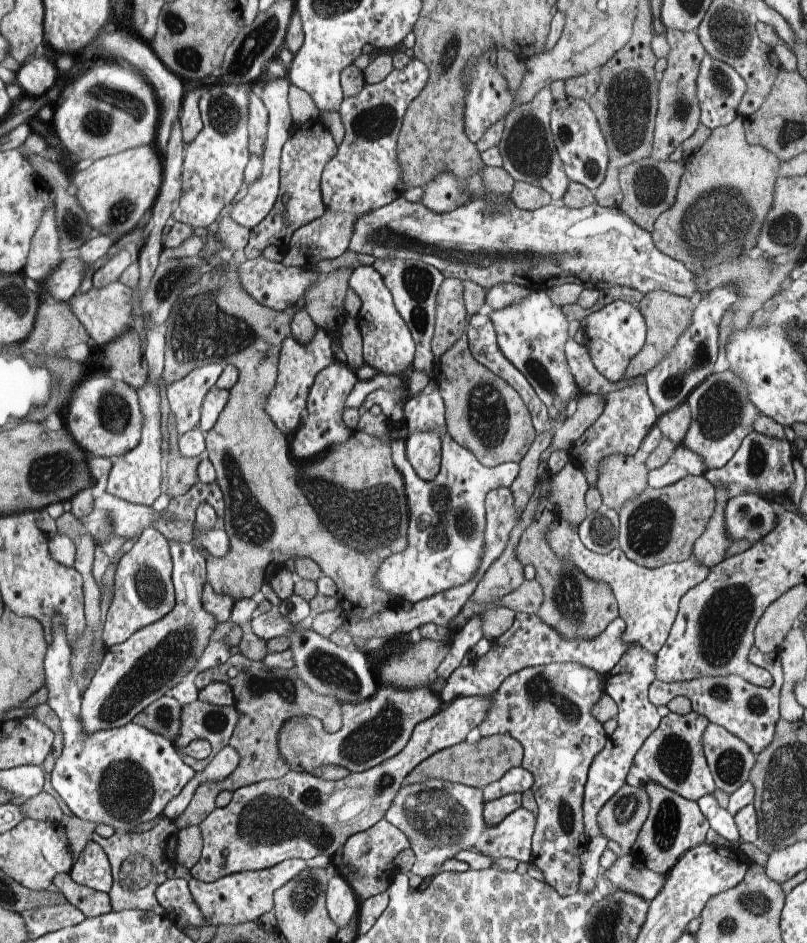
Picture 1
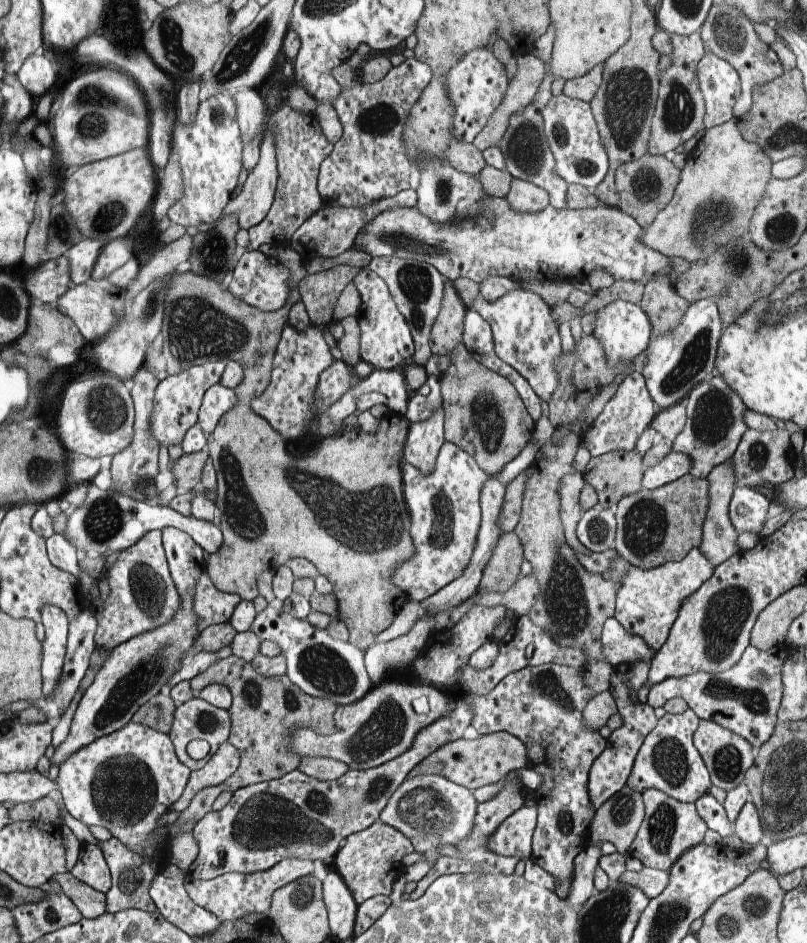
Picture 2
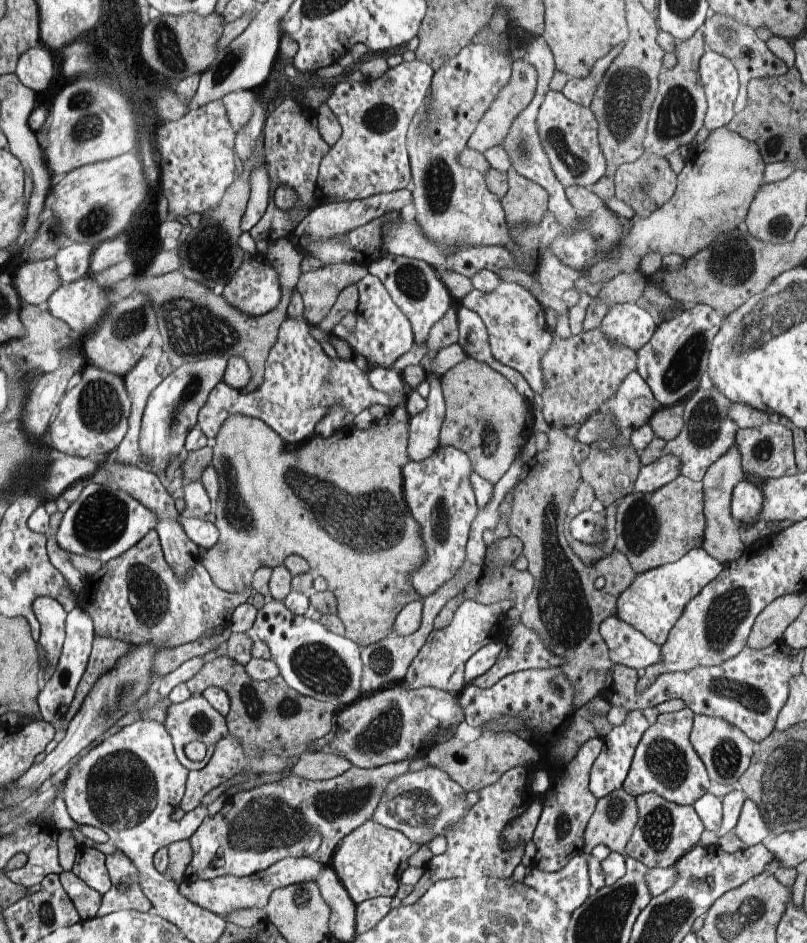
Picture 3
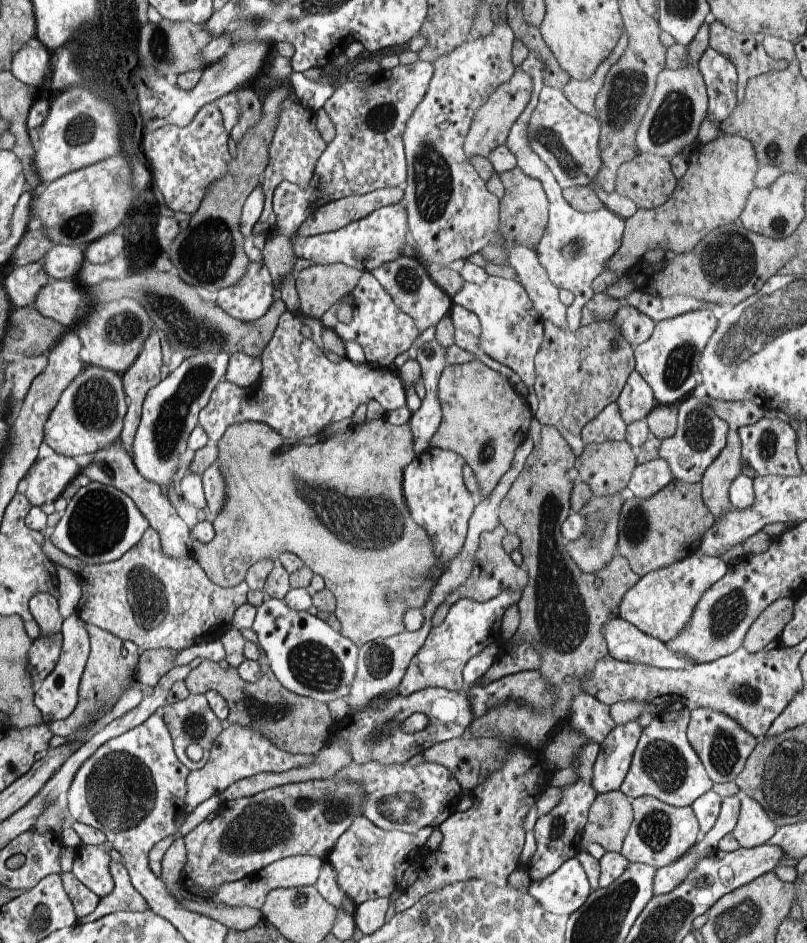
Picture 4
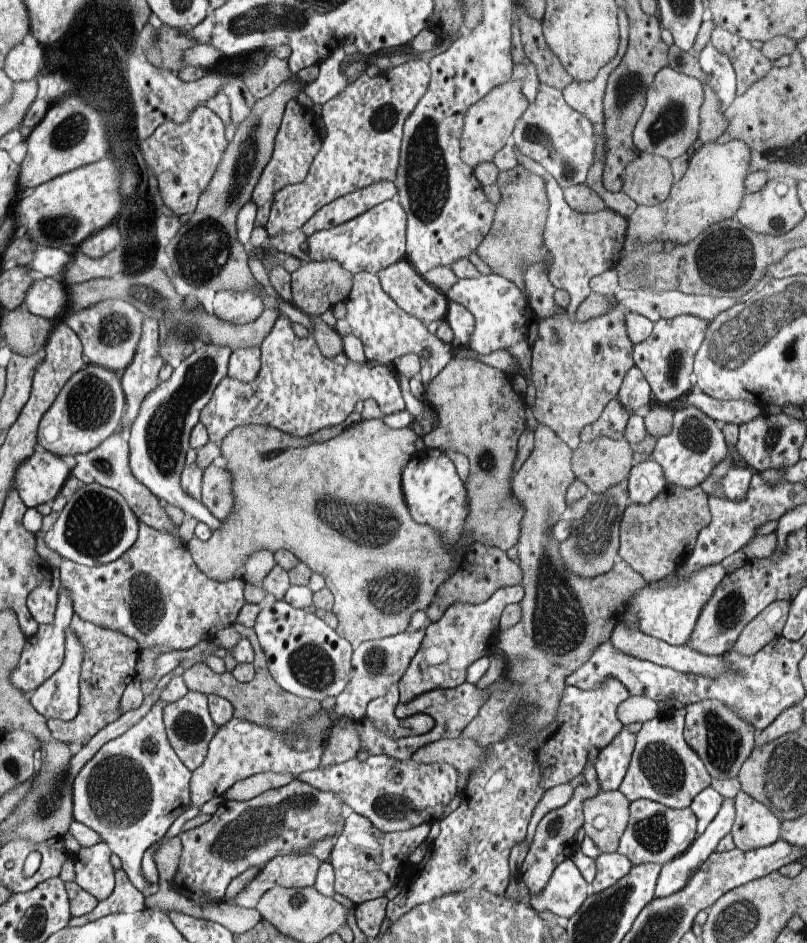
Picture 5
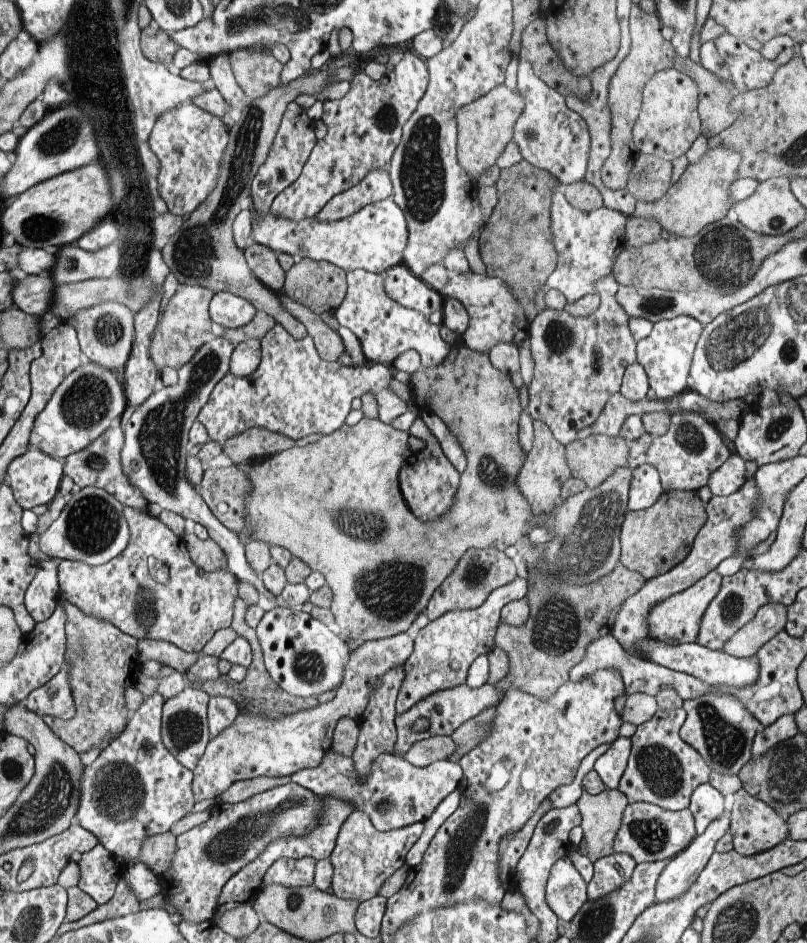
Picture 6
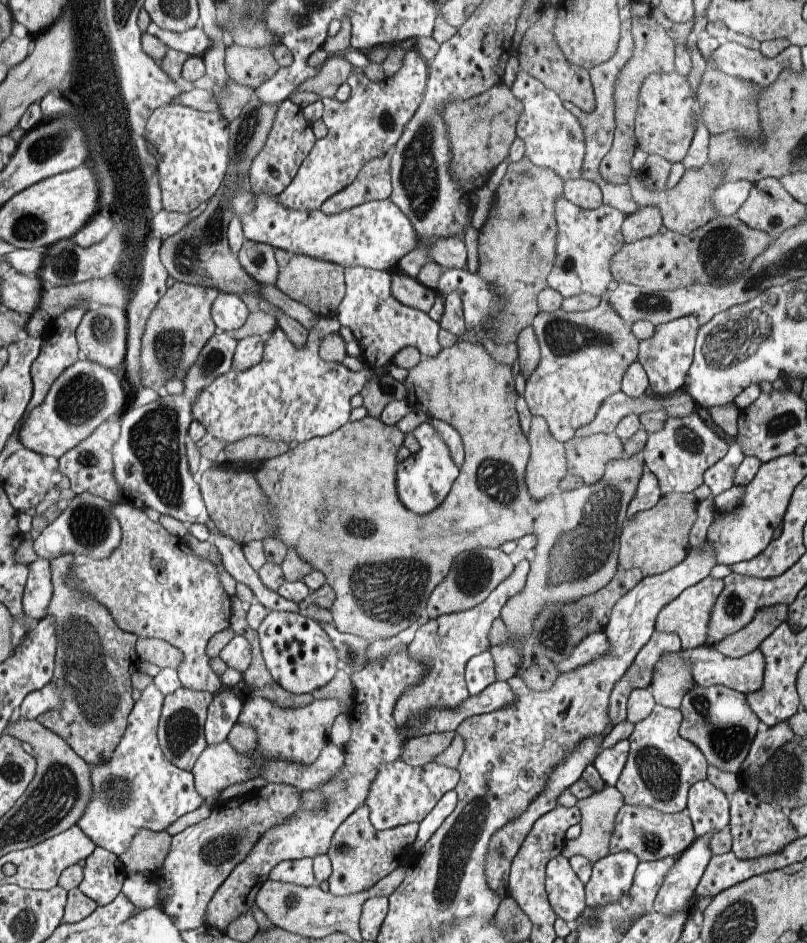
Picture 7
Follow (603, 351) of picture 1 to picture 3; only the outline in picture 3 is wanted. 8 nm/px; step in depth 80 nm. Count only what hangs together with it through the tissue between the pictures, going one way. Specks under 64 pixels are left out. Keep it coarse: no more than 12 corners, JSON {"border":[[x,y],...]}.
{"border":[[638,303],[612,305],[600,324],[612,344],[636,353],[656,317]]}

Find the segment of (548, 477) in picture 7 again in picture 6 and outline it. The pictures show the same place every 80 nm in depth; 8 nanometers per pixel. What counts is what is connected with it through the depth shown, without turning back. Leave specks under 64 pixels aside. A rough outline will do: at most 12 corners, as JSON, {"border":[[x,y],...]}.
{"border":[[533,421],[517,487],[534,515],[551,515],[572,478],[566,447]]}

